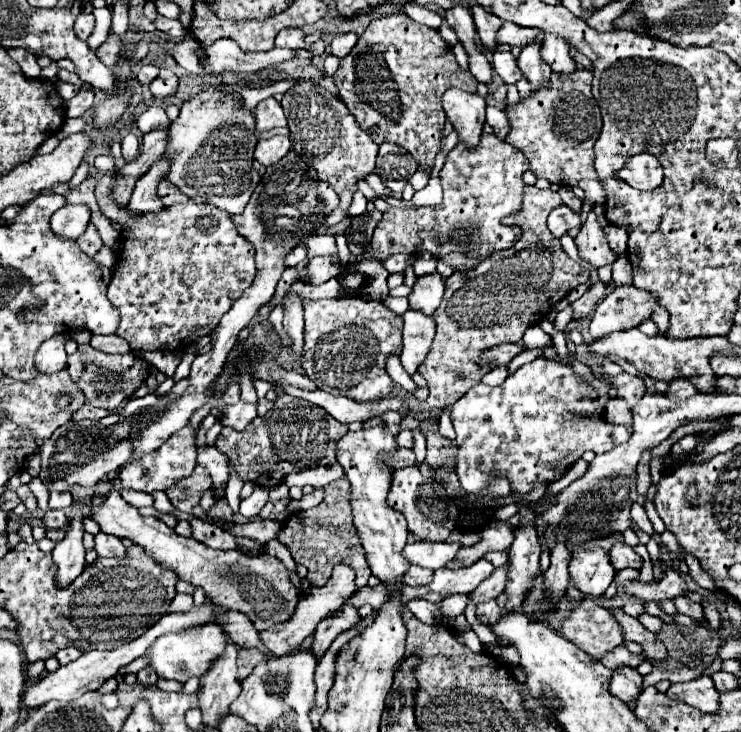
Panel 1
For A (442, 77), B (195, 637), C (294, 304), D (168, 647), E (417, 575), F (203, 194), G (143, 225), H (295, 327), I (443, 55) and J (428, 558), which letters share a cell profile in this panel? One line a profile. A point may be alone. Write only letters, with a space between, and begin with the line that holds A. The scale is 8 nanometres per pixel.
A I
B D
C H
E
F
G
J

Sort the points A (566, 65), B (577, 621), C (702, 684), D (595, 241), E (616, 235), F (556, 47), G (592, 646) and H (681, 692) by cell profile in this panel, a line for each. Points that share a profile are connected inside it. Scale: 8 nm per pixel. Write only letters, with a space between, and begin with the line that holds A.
A F
B G
C H
D
E

